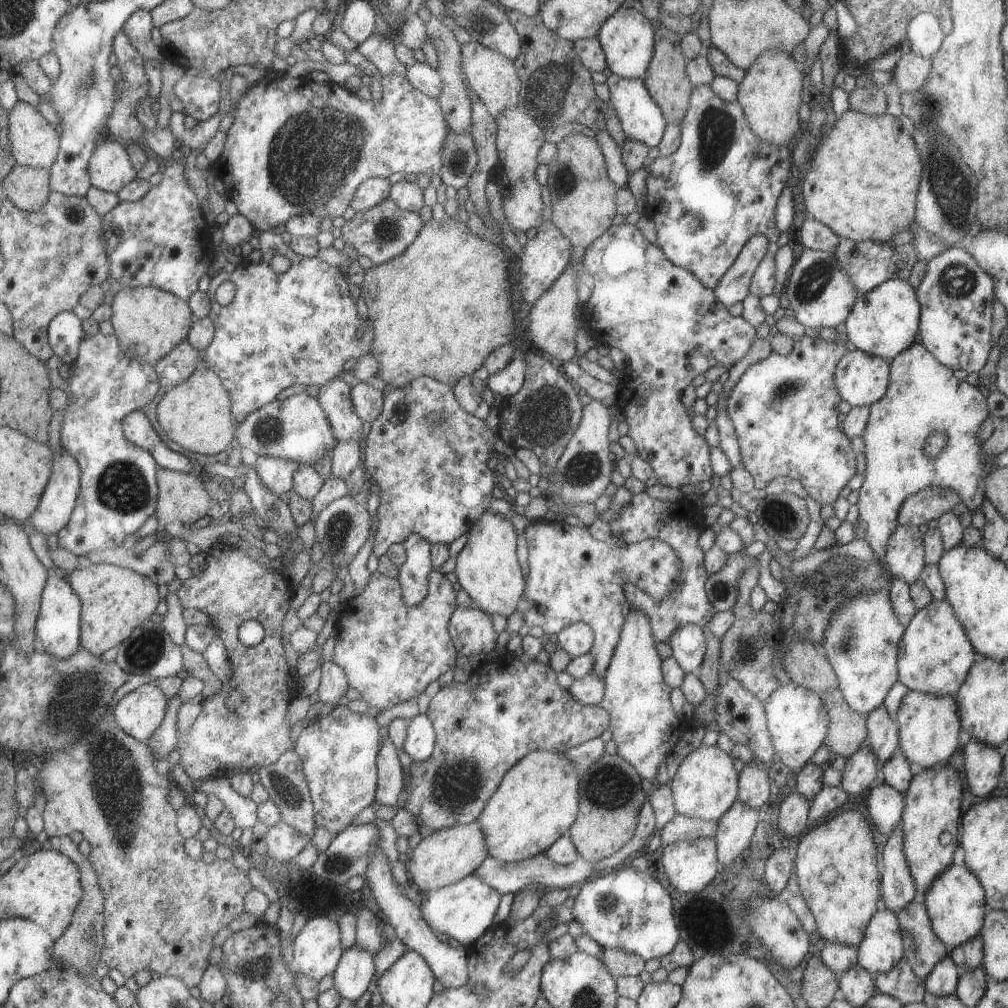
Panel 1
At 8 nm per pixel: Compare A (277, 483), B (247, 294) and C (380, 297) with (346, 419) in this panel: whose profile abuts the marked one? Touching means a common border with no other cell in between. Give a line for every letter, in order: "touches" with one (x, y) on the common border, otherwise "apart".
A: apart
B: touches (328, 381)
C: apart

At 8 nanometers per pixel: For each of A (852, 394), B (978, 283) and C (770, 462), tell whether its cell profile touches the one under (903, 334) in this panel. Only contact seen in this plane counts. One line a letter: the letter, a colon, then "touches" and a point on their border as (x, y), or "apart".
A: touches (866, 352)
B: touches (919, 307)
C: touches (845, 331)

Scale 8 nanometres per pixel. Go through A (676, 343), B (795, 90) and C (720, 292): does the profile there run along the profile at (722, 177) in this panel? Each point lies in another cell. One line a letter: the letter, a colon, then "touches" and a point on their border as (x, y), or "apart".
A: touches (683, 268)
B: touches (751, 129)
C: touches (738, 253)

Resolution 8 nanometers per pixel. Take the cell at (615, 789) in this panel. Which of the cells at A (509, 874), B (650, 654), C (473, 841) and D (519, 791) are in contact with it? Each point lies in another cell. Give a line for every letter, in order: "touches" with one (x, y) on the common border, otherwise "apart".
A: touches (586, 860)
B: touches (627, 763)
C: apart
D: touches (577, 803)

